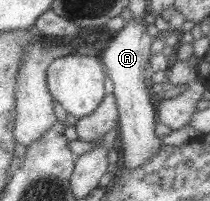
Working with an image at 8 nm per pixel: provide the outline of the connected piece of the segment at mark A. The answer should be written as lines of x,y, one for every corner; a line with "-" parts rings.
144,19
129,21
122,31
114,34
110,46
102,53
109,75
115,82
115,95
121,110
120,127
118,134
121,136
121,162
122,170
133,170
147,164
163,151
163,138
157,133
157,105
151,94
156,89
147,78
149,63
152,63
153,46
156,37
149,35

